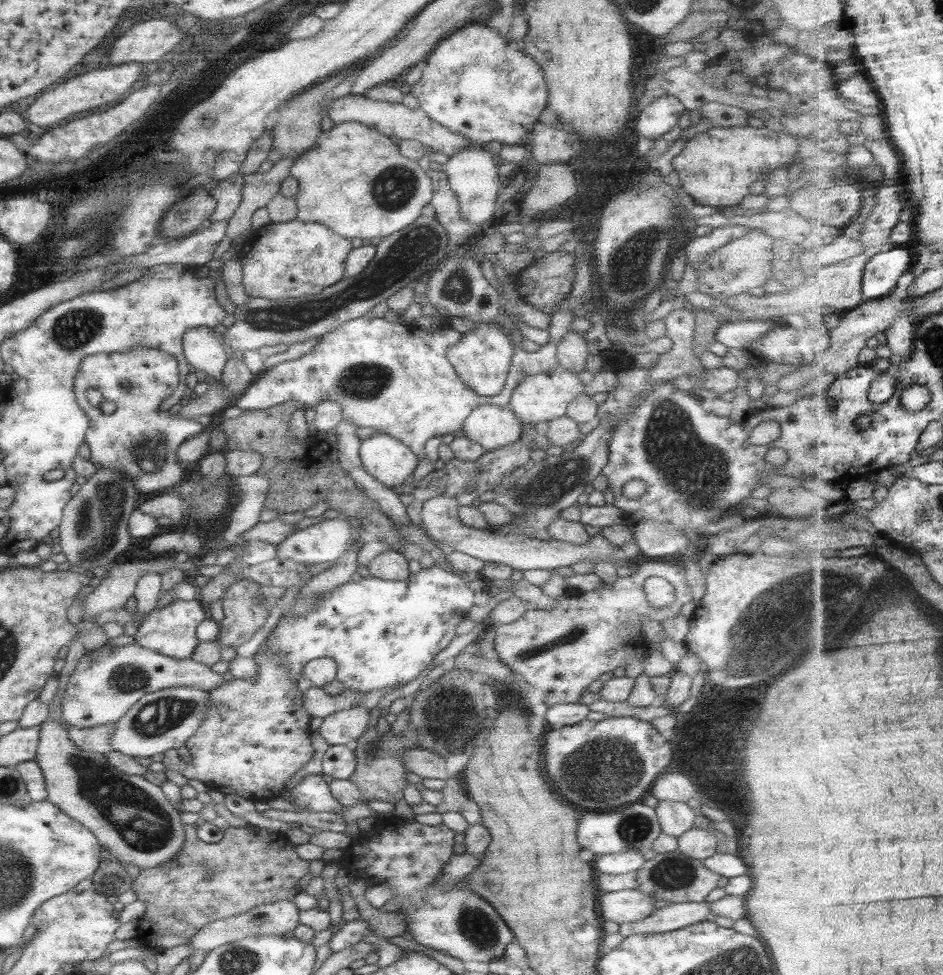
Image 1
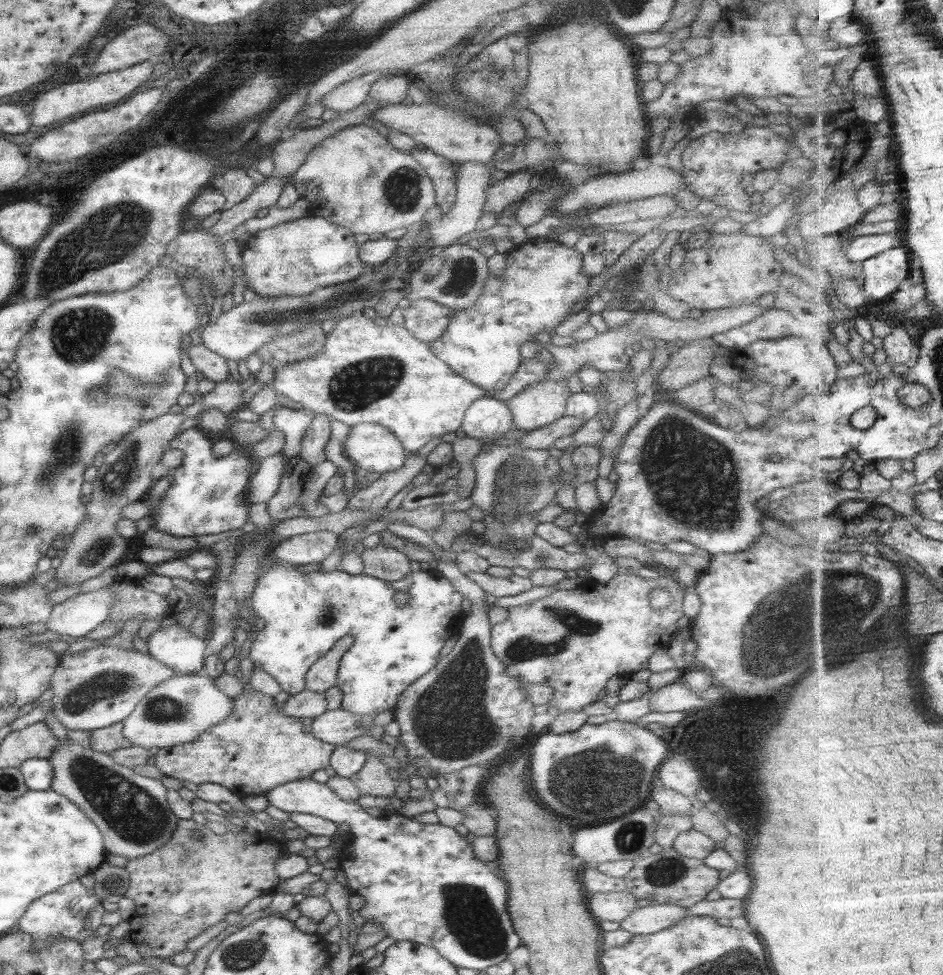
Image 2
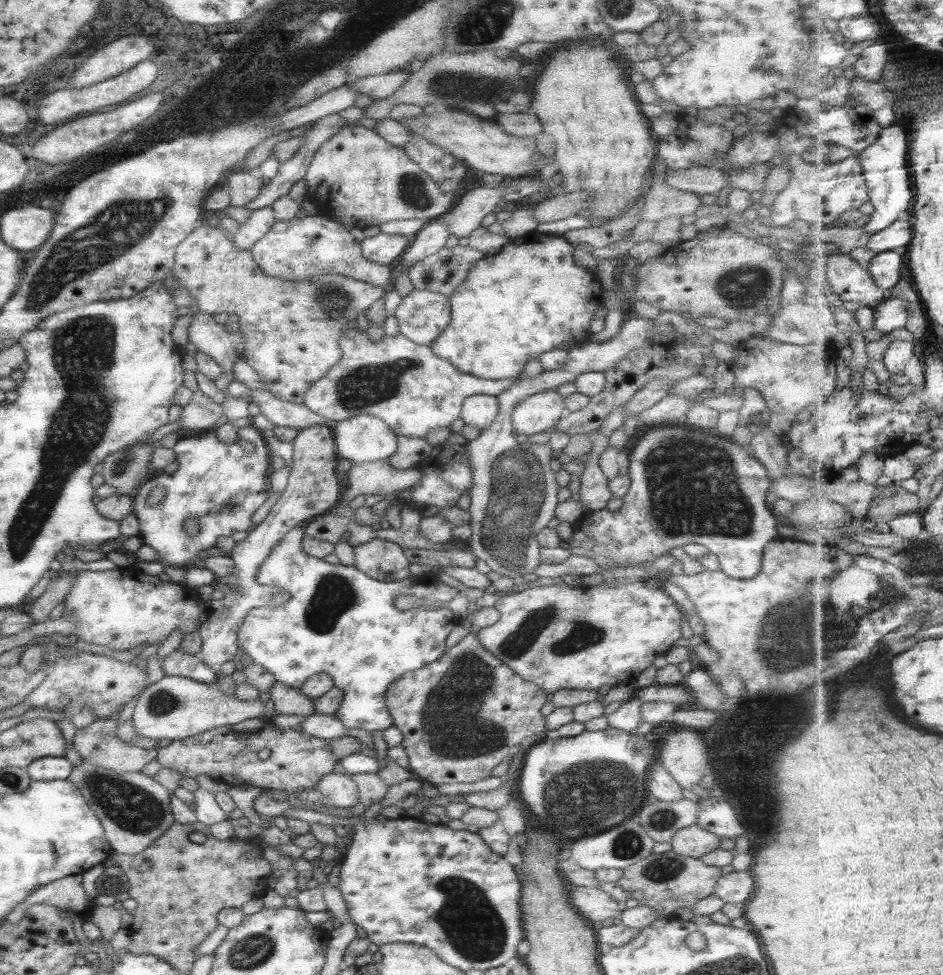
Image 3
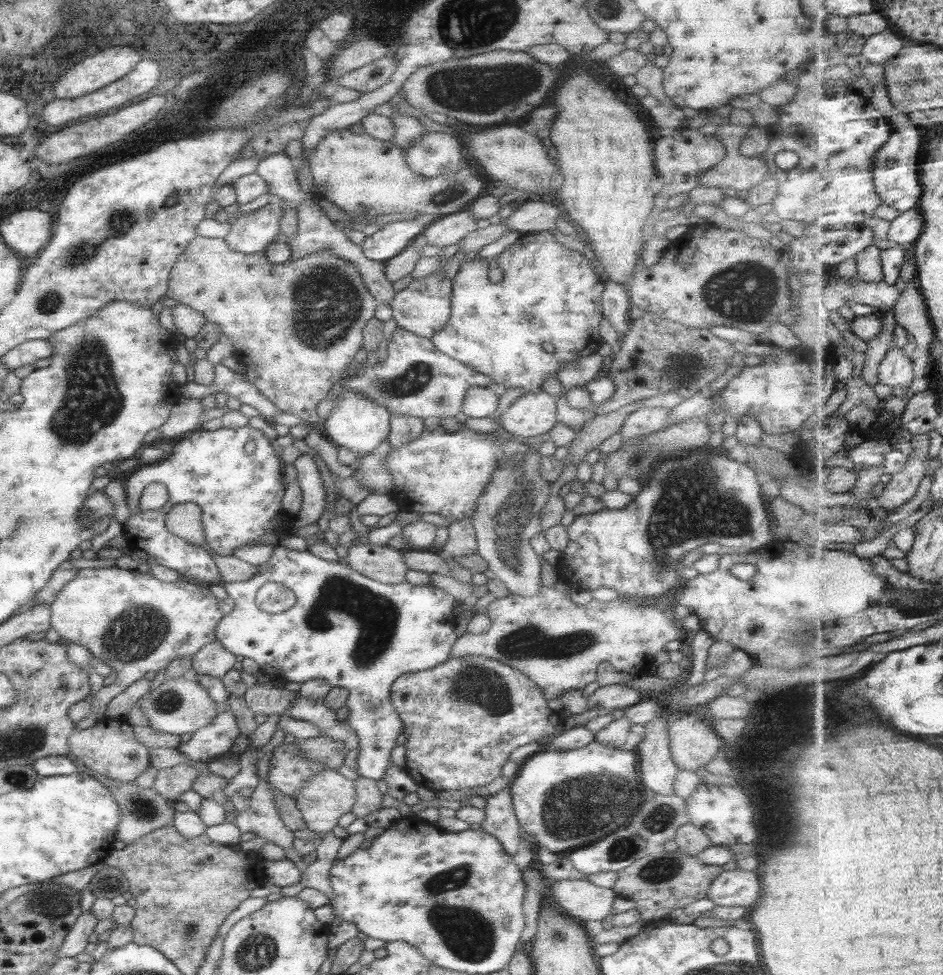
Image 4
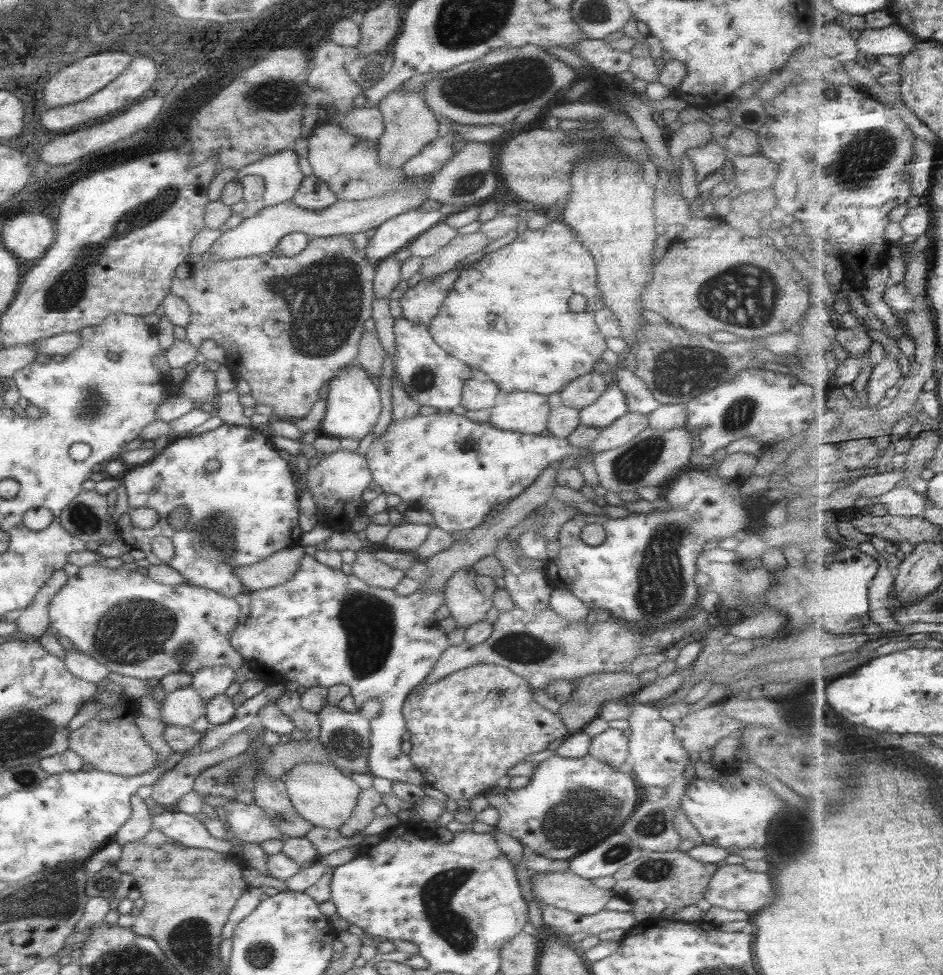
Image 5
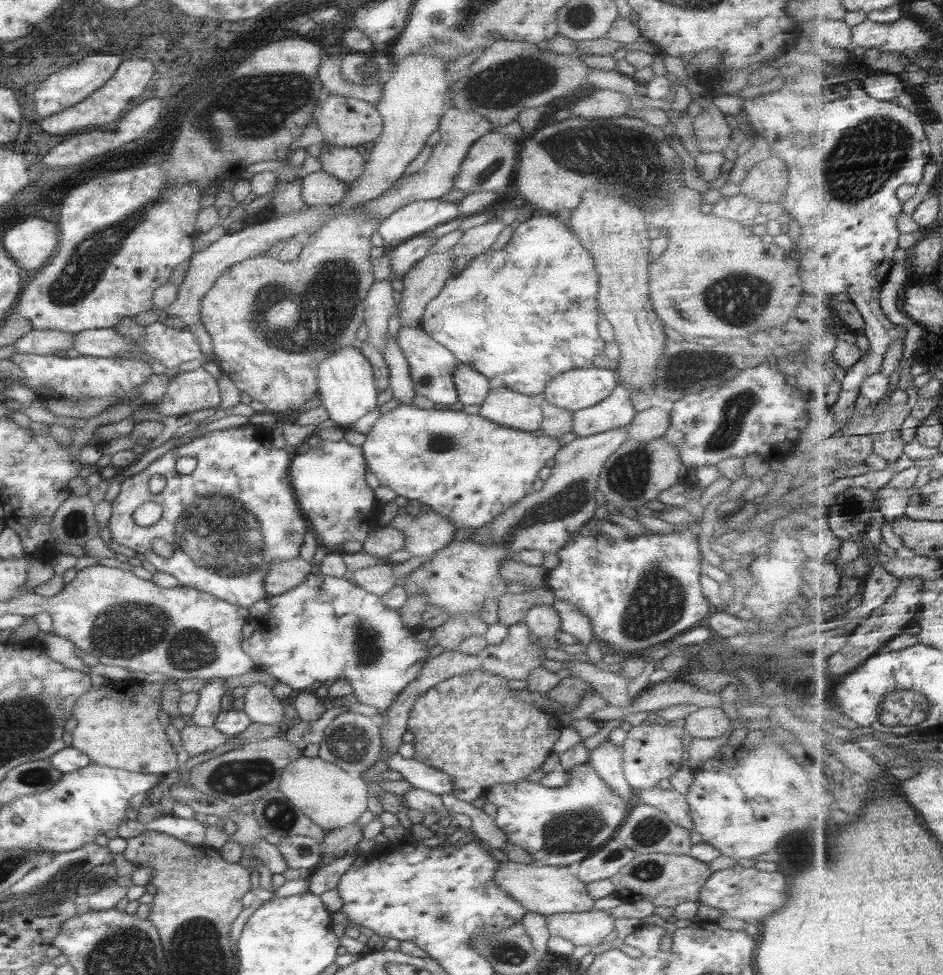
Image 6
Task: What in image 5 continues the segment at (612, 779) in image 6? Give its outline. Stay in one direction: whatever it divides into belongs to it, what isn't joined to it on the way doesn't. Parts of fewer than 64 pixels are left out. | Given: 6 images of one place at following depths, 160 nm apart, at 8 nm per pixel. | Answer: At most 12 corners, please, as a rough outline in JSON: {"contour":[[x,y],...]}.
{"contour":[[607,728],[591,738],[586,754],[624,769],[627,738]]}

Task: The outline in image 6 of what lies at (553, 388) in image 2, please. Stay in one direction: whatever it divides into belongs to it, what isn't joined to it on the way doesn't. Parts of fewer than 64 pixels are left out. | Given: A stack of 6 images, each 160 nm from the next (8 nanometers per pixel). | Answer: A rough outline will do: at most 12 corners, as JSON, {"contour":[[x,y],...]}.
{"contour":[[503,385],[487,391],[477,414],[527,432],[542,417],[537,399]]}

